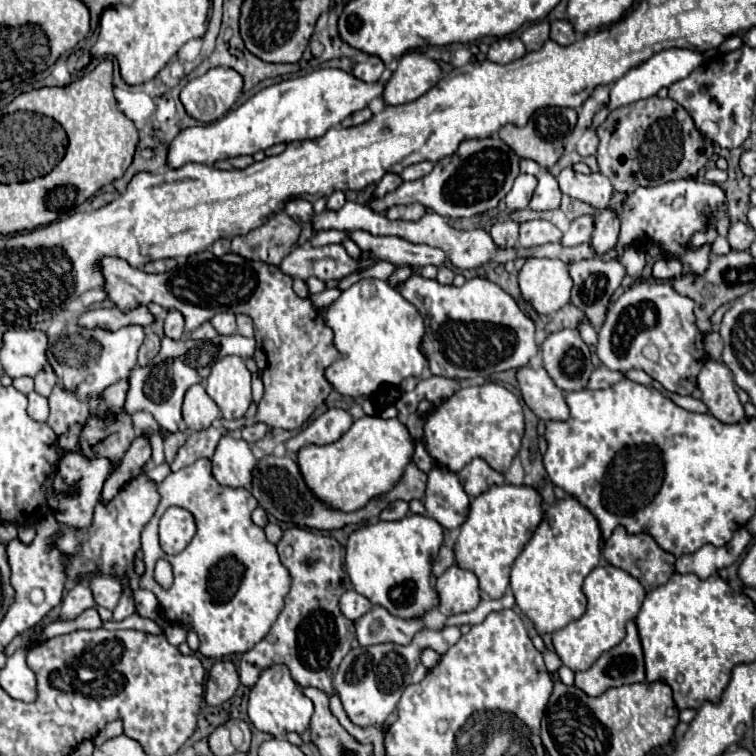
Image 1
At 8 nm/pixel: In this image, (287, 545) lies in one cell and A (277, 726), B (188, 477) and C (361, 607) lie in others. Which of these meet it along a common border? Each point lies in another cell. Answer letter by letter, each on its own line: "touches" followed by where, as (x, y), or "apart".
A: touches (273, 666)
B: touches (283, 600)
C: touches (339, 606)

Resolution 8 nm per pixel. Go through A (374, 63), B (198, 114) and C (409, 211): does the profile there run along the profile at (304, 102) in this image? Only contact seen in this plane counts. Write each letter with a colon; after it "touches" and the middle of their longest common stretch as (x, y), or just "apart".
A: touches (362, 79)
B: touches (220, 117)
C: apart

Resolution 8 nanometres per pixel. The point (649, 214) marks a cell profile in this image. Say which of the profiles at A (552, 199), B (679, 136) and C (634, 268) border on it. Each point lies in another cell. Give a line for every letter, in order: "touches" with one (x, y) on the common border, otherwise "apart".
A: apart
B: touches (663, 183)
C: touches (629, 246)

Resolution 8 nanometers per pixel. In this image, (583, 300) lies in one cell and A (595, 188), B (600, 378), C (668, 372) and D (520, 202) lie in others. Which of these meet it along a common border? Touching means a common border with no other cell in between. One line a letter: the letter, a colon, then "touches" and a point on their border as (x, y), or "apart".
A: apart
B: apart
C: touches (604, 318)
D: apart

